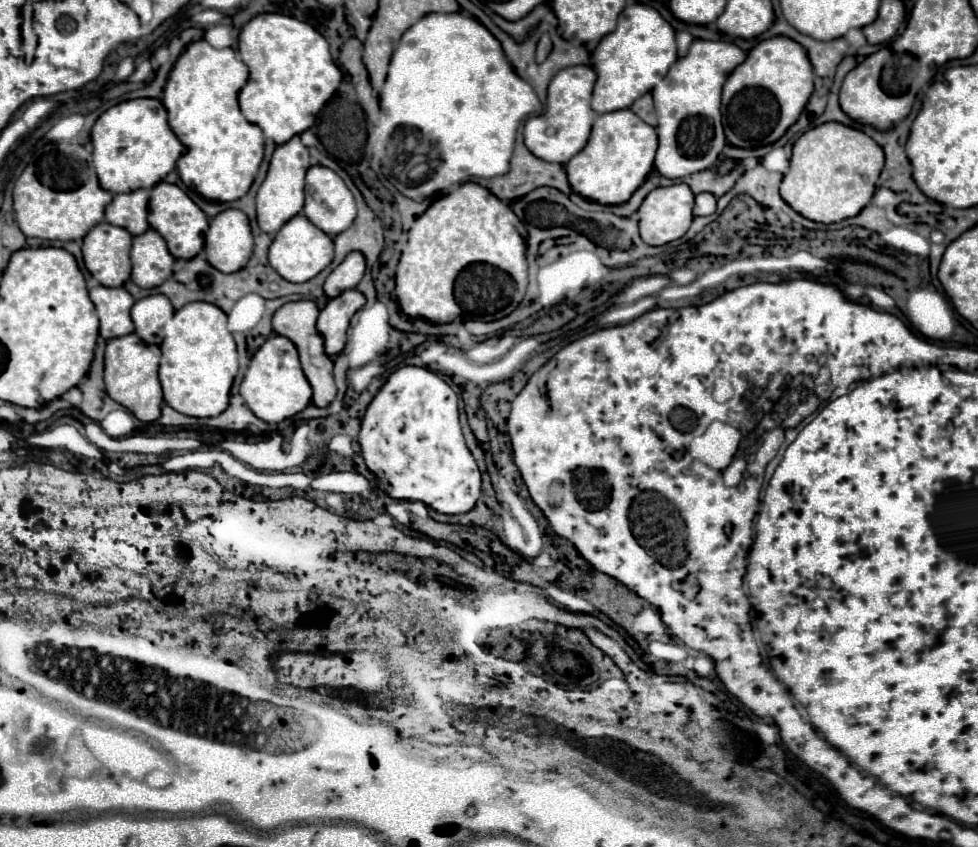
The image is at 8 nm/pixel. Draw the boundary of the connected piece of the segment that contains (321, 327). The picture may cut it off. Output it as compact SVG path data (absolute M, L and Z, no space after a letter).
M348 289L336 299L330 299L328 305L320 311L316 329L324 337L324 347L330 357L338 355L346 345L346 329L352 315L366 303L364 295L356 289Z

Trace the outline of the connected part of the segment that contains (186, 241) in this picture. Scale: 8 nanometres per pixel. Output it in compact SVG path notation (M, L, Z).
M158 183L150 191L150 205L148 205L148 223L154 231L158 231L164 241L168 243L170 253L176 259L192 259L196 257L204 247L204 233L208 229L208 217L206 213L178 187L172 183Z

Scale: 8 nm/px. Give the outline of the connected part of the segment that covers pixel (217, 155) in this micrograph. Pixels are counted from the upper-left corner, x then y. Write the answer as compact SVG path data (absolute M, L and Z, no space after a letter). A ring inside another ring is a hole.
M200 39L190 43L178 57L164 89L162 103L168 111L168 123L186 147L176 171L190 191L200 193L208 201L230 203L244 197L264 157L262 131L246 121L238 107L238 93L246 81L248 69L232 49L214 49Z

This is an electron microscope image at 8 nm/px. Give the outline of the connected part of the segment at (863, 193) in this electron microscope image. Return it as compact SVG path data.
M824 123L806 131L794 143L790 171L782 179L780 197L810 221L840 223L868 205L882 167L884 151L874 139L842 123Z

